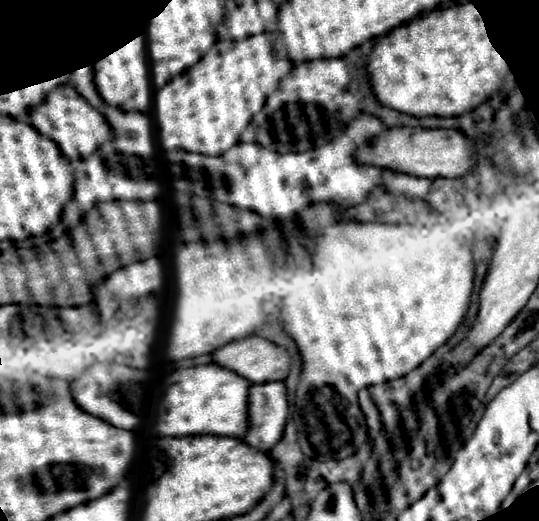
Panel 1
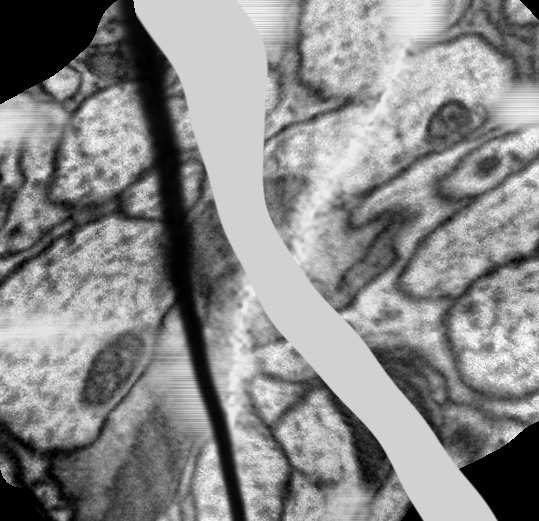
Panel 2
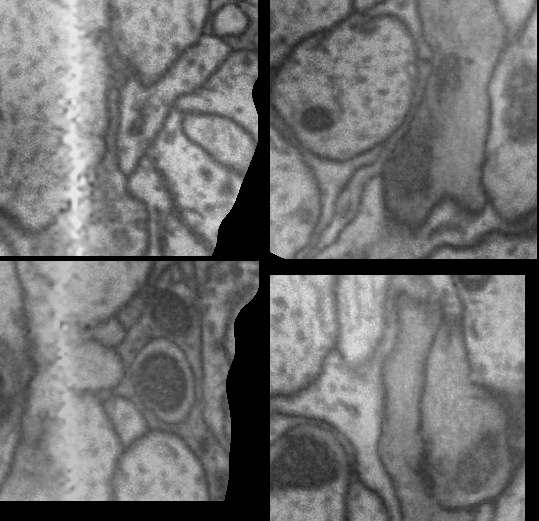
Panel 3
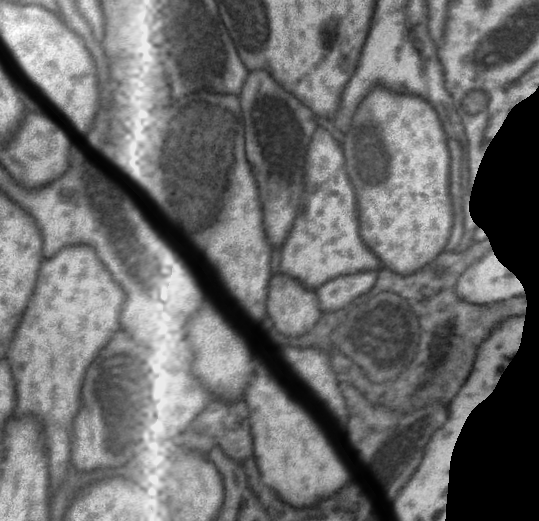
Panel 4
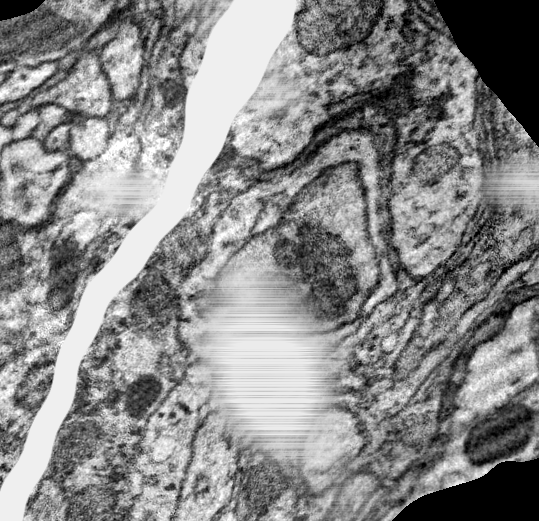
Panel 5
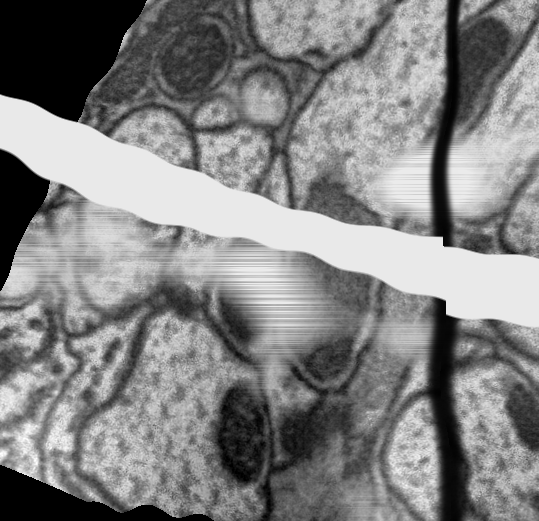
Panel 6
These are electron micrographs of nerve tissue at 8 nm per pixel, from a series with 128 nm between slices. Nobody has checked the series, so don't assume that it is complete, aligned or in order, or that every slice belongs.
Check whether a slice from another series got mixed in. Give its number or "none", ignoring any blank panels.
5

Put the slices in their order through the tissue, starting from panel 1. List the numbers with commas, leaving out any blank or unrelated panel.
1, 4, 6, 2, 3

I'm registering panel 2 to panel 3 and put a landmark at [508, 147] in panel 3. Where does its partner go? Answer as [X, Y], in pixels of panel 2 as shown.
[104, 385]

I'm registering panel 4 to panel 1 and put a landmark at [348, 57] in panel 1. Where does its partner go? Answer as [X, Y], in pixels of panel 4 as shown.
[66, 446]

